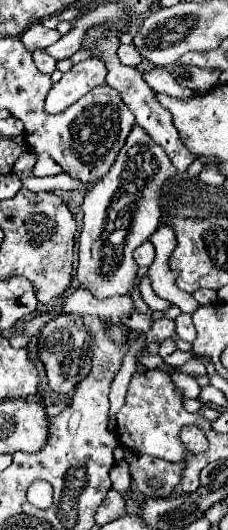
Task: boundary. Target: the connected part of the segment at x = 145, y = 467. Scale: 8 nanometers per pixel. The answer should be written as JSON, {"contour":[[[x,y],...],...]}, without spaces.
{"contour":[[[125,449],[125,461],[129,463],[131,479],[147,499],[171,495],[173,487],[181,479],[183,465],[177,463],[167,463],[163,459],[155,459],[129,449]]]}

